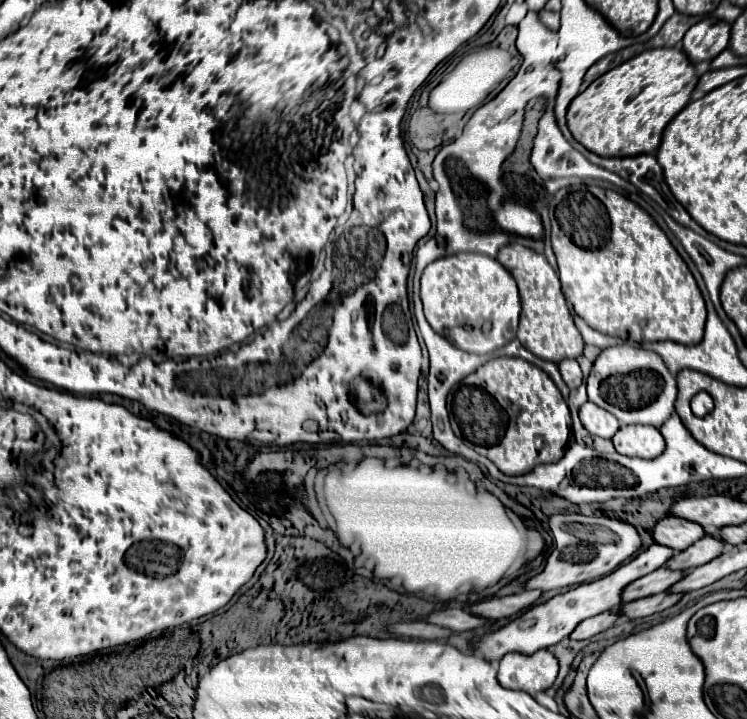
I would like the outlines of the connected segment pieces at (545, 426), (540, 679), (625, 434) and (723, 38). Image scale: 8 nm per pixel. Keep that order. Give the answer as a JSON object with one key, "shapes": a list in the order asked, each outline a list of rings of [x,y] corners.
{"shapes":[[[[518,357],[490,359],[486,365],[464,377],[454,387],[452,395],[454,395],[452,413],[458,419],[458,427],[464,437],[464,443],[472,447],[476,453],[488,457],[506,475],[524,475],[538,465],[556,463],[570,445],[572,419],[568,405],[562,393],[558,393],[554,381],[550,381],[550,377],[542,369],[530,365],[528,361],[522,361]]],[[[540,649],[532,655],[506,653],[500,659],[498,669],[498,681],[502,687],[526,691],[530,695],[552,687],[556,675],[558,659],[548,649]]],[[[622,425],[612,439],[618,453],[654,459],[664,451],[664,437],[652,425]]],[[[708,15],[700,19],[696,25],[692,25],[682,39],[684,53],[692,63],[712,61],[728,47],[728,41],[730,25],[714,15]]]]}

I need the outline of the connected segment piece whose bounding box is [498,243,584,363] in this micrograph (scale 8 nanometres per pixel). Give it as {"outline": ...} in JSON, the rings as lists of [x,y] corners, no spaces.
{"outline":[[[508,243],[498,251],[498,261],[512,273],[518,283],[522,299],[522,315],[518,327],[518,341],[538,357],[560,363],[562,359],[576,359],[584,351],[582,335],[578,333],[566,297],[560,287],[560,279],[544,255],[520,245]]]}

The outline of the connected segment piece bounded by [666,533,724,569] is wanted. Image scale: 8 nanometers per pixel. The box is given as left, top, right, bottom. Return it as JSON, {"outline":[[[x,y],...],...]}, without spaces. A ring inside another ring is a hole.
{"outline":[[[706,533],[702,539],[698,539],[694,545],[690,545],[688,549],[676,553],[666,567],[670,569],[694,569],[698,565],[708,563],[710,559],[718,557],[724,549],[724,541],[718,535]]]}

